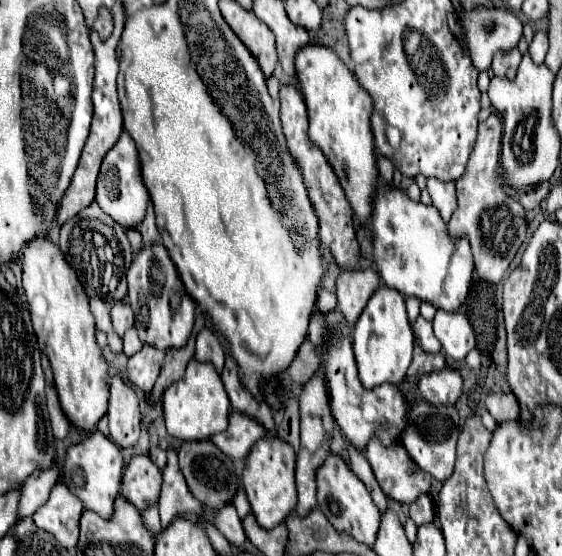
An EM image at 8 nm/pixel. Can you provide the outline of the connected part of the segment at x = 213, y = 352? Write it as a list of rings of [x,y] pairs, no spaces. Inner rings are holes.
[[[202,329],[196,335],[194,359],[208,361],[208,363],[214,363],[214,365],[224,365],[224,351],[222,351],[222,345],[220,345],[216,333],[212,333],[210,329]]]

